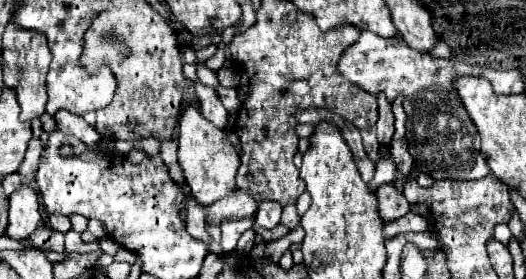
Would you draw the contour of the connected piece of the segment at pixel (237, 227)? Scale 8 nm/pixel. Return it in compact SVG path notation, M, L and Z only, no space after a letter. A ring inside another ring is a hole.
M252 219L248 221L228 221L228 225L224 225L222 229L222 251L230 253L236 251L236 243L240 239L240 235L252 227Z

